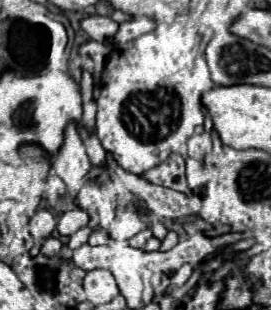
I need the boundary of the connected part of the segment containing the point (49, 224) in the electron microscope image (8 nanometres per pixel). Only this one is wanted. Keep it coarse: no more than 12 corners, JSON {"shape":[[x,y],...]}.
{"shape":[[37,210],[29,222],[35,240],[49,238],[57,228],[51,210]]}

